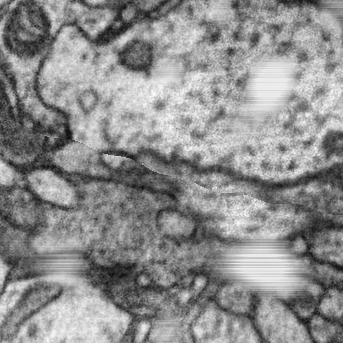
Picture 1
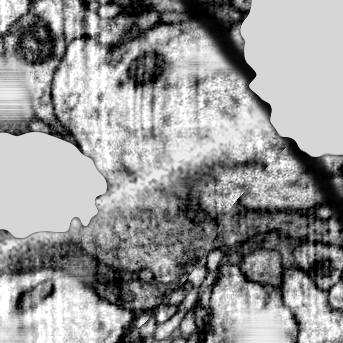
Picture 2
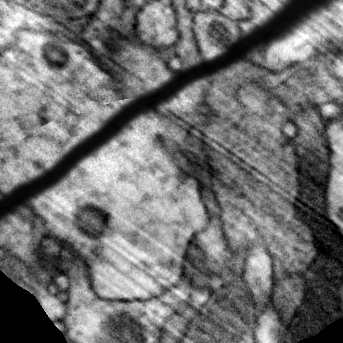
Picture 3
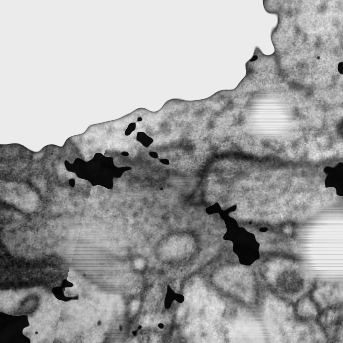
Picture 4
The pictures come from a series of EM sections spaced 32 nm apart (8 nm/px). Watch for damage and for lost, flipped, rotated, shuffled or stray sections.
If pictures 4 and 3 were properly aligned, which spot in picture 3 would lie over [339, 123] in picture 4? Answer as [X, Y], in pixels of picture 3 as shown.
[56, 69]

